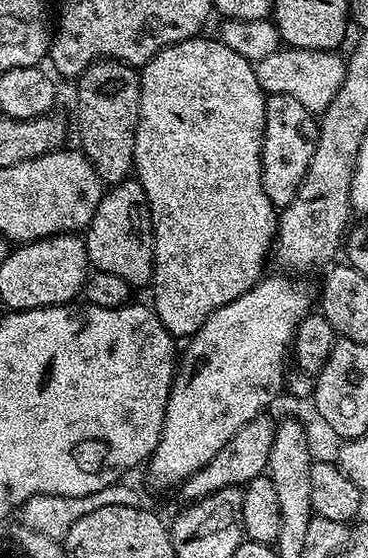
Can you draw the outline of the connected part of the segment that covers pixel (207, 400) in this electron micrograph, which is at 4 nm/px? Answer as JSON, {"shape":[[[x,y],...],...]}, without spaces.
{"shape":[[[283,275],[280,276],[280,281],[267,281],[268,279],[261,279],[257,284],[254,285],[254,287],[245,295],[241,295],[237,299],[233,299],[233,303],[225,303],[223,306],[220,307],[220,309],[215,309],[212,311],[211,314],[209,314],[208,317],[206,317],[200,324],[200,327],[198,331],[196,331],[195,334],[190,337],[190,339],[186,342],[187,350],[182,350],[181,353],[181,360],[178,362],[177,365],[177,372],[175,374],[175,382],[171,384],[171,394],[169,395],[169,403],[165,407],[165,423],[161,427],[161,439],[159,440],[159,446],[154,449],[153,452],[151,452],[149,460],[146,462],[145,470],[147,469],[147,477],[149,480],[152,481],[153,484],[156,485],[159,489],[167,489],[170,487],[170,485],[175,485],[175,487],[182,486],[183,482],[187,480],[187,477],[189,475],[193,475],[195,472],[197,472],[198,469],[201,467],[205,467],[205,463],[209,463],[209,459],[213,459],[213,455],[217,455],[217,451],[221,451],[221,447],[225,447],[225,443],[229,443],[229,439],[233,439],[233,435],[237,435],[237,431],[241,431],[241,427],[245,427],[245,423],[249,423],[254,419],[254,417],[258,416],[259,414],[262,414],[264,411],[270,410],[269,407],[271,404],[275,401],[275,396],[282,394],[284,392],[284,374],[285,374],[285,366],[283,367],[283,356],[288,356],[289,350],[292,348],[294,339],[295,339],[295,328],[301,324],[303,321],[303,318],[307,316],[308,313],[312,312],[313,309],[313,293],[310,293],[309,290],[306,289],[305,286],[302,285],[302,280],[295,279],[292,280],[290,276]]]}

